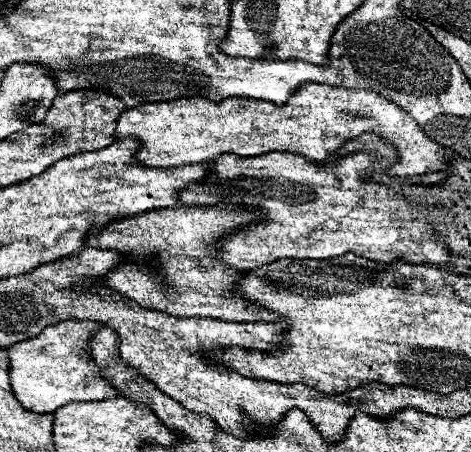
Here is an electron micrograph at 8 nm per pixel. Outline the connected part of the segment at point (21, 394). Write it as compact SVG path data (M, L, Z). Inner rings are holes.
M62 321L60 325L50 325L38 337L32 337L28 341L16 343L6 349L10 361L10 373L8 373L10 385L14 397L26 411L44 415L44 413L54 413L58 407L72 401L100 401L100 399L112 399L120 395L112 385L108 385L108 381L100 375L100 369L92 363L92 357L88 357L86 353L86 341L98 329L100 325L92 321Z

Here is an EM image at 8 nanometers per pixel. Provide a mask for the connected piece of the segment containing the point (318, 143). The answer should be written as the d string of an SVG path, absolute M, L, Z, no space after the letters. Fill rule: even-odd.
M318 83L302 85L290 97L288 105L282 107L246 97L228 97L220 103L212 103L204 97L186 97L136 105L118 117L114 139L120 141L124 137L136 137L136 161L146 167L166 169L212 161L220 153L254 157L270 151L290 151L322 163L326 155L338 151L344 141L366 131L380 133L398 147L400 161L388 169L390 175L412 177L444 171L446 167L444 149L424 135L418 123L394 103L388 103L374 91L352 91Z

